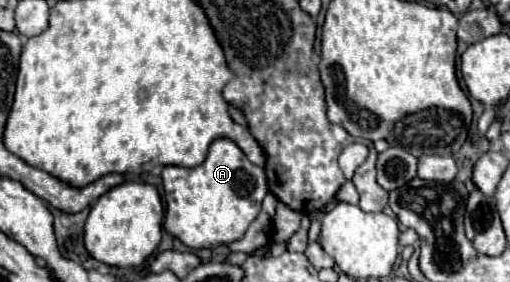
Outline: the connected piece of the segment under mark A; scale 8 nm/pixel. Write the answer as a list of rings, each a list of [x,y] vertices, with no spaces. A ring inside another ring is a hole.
[[[217,138],[201,166],[165,166],[161,172],[167,214],[165,230],[189,248],[211,248],[239,240],[261,210],[261,200],[269,192],[265,170],[251,164],[245,152],[229,138]]]

